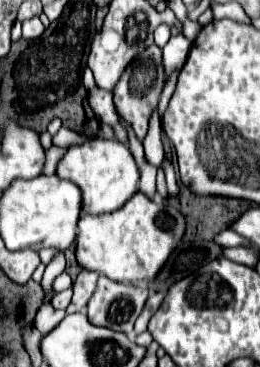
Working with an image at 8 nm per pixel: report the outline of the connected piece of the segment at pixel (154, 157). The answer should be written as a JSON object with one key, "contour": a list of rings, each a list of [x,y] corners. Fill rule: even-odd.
{"contour":[[[155,108],[149,120],[149,132],[143,140],[145,146],[145,156],[153,166],[161,166],[163,162],[163,142],[161,142],[161,124],[159,124],[159,110]]]}

